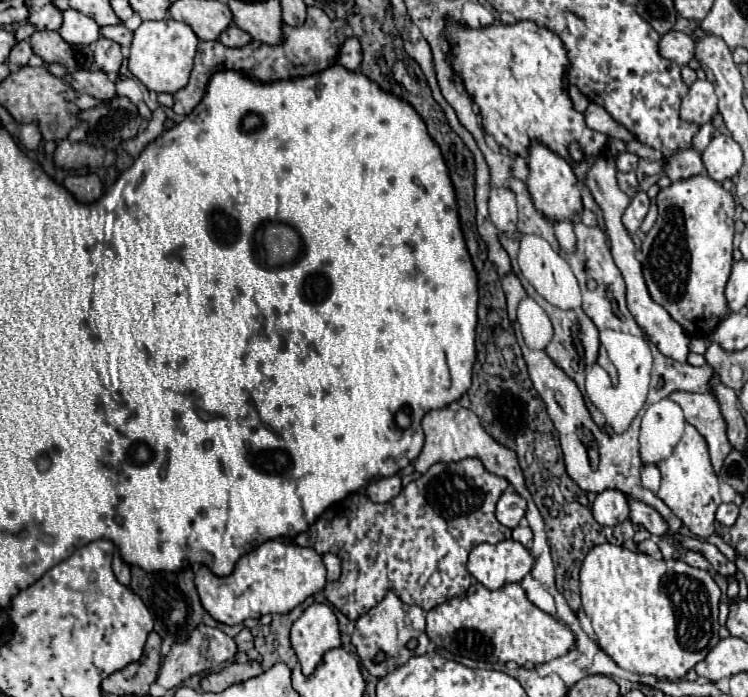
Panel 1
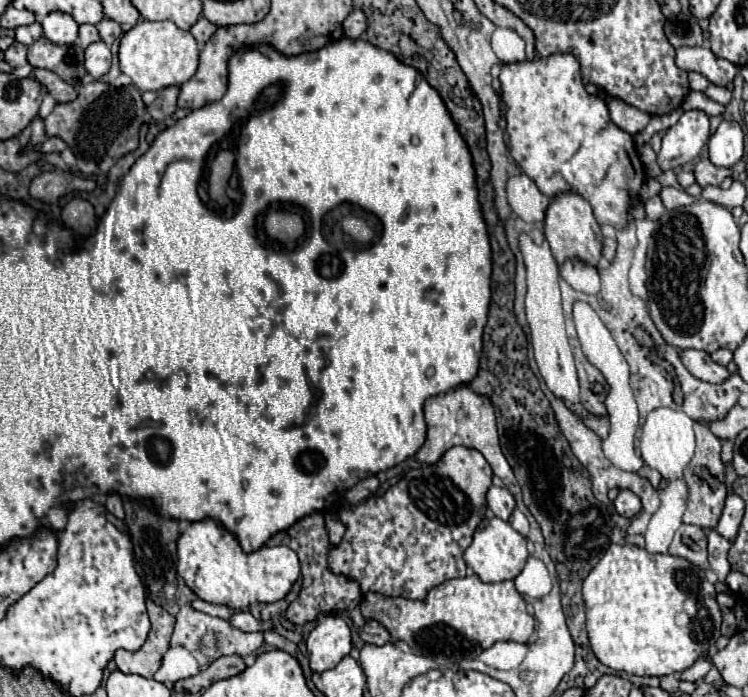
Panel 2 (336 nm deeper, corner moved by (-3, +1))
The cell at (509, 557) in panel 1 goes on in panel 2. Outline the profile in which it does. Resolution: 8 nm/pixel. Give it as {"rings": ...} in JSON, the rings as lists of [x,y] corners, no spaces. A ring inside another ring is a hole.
{"rings":[[[496,516],[492,518],[484,518],[474,536],[472,536],[472,544],[464,550],[464,562],[474,570],[474,574],[478,574],[478,578],[482,582],[502,582],[502,580],[514,580],[514,576],[518,576],[518,572],[522,572],[524,564],[528,558],[528,540],[524,536],[520,536],[510,522],[504,522]]]}

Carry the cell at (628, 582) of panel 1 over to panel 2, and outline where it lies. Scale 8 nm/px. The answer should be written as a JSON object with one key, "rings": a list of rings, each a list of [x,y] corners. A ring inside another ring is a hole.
{"rings":[[[612,544],[606,554],[602,556],[602,560],[592,568],[592,572],[586,576],[584,580],[584,588],[582,588],[582,596],[586,602],[586,630],[588,630],[588,638],[590,638],[590,646],[594,650],[594,654],[598,656],[598,660],[602,664],[606,664],[608,668],[614,668],[616,672],[628,672],[628,674],[636,674],[636,676],[668,676],[674,672],[684,672],[686,668],[690,668],[704,652],[710,650],[712,644],[716,644],[716,640],[720,638],[720,624],[722,624],[722,614],[716,602],[716,590],[714,584],[710,584],[706,580],[706,572],[694,564],[690,564],[688,560],[680,558],[680,556],[672,556],[672,554],[650,554],[644,548],[632,546],[632,544]]]}

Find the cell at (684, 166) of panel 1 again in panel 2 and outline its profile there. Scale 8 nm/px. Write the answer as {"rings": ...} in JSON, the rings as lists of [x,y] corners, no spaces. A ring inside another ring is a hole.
{"rings":[[[702,158],[696,168],[694,168],[694,174],[696,174],[696,182],[704,188],[704,186],[720,186],[724,178],[732,176],[732,168],[718,168],[714,166],[708,158]]]}

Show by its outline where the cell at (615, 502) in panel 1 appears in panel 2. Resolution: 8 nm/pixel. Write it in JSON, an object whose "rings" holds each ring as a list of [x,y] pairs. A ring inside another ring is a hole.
{"rings":[[[620,490],[618,498],[614,500],[614,506],[616,506],[616,512],[624,518],[634,518],[642,510],[640,498],[630,490]]]}

